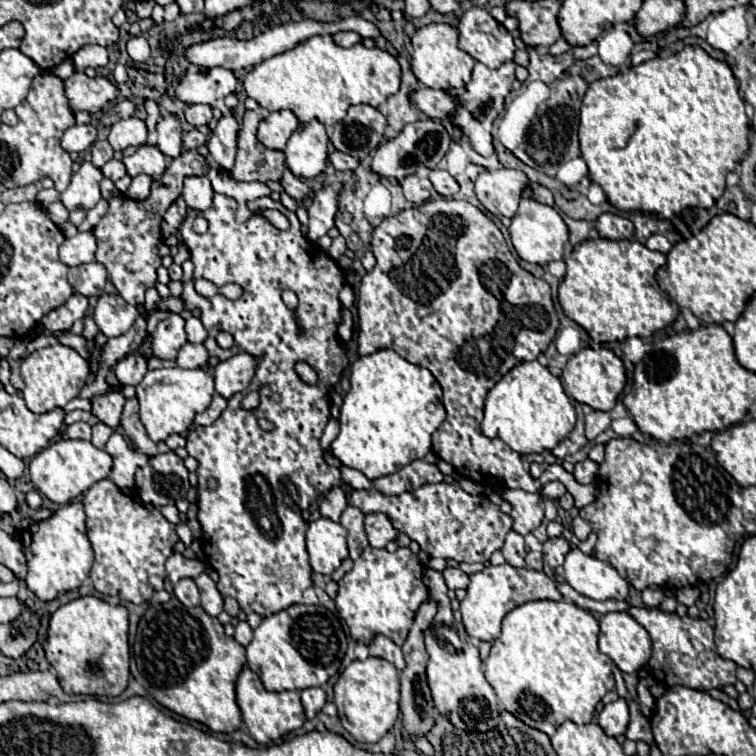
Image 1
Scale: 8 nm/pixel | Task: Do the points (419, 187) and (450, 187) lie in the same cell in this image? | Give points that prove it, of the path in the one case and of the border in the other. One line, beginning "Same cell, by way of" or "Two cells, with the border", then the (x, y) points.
Two cells, with the border (425, 175), (428, 177), (428, 180), (432, 182), (435, 194)

